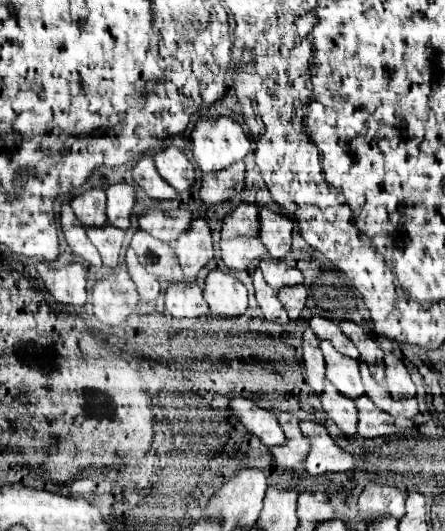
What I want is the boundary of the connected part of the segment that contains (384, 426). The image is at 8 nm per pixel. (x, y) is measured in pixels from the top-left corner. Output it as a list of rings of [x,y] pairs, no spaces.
[[[363,395],[355,399],[357,409],[359,409],[359,437],[365,439],[375,439],[375,437],[391,437],[401,433],[403,429],[413,427],[411,419],[401,419],[401,417],[391,417],[389,413],[381,411],[375,407],[375,403]]]

